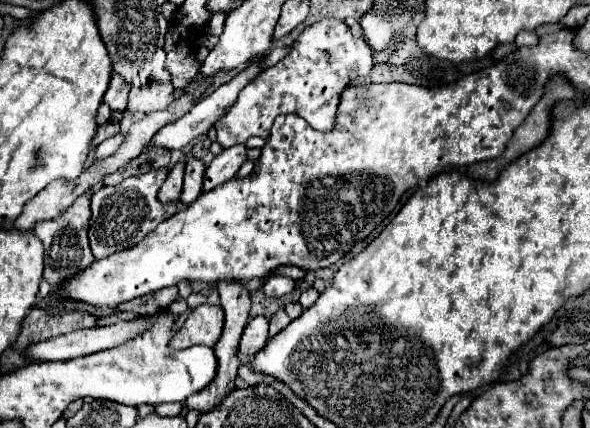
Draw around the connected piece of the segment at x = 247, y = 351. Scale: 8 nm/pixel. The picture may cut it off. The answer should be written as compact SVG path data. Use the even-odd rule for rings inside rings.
M264 317L252 319L242 333L238 351L240 357L254 357L254 353L266 345L266 339L268 339L268 321Z

